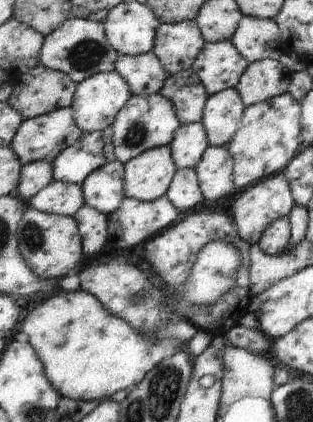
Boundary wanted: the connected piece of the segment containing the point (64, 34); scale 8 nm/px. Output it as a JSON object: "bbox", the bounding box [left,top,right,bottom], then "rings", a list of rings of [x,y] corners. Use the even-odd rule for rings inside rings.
{"bbox":[40,17,118,84],"rings":[[[69,17],[53,33],[44,38],[40,64],[66,73],[76,84],[96,73],[115,70],[118,53],[105,37],[104,22]]]}

